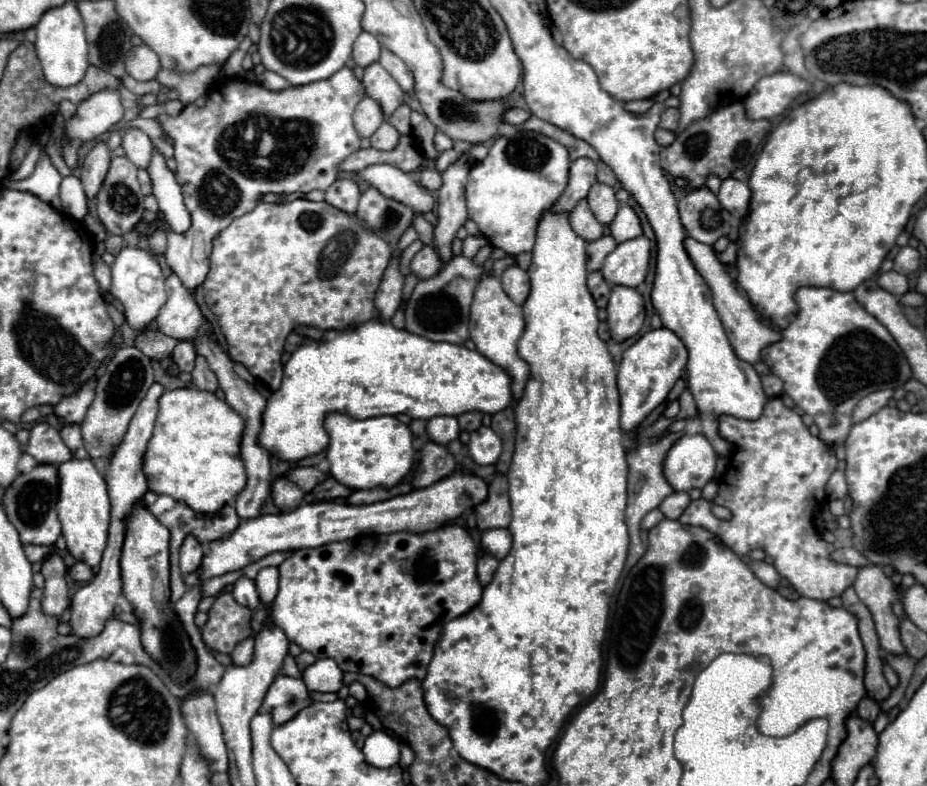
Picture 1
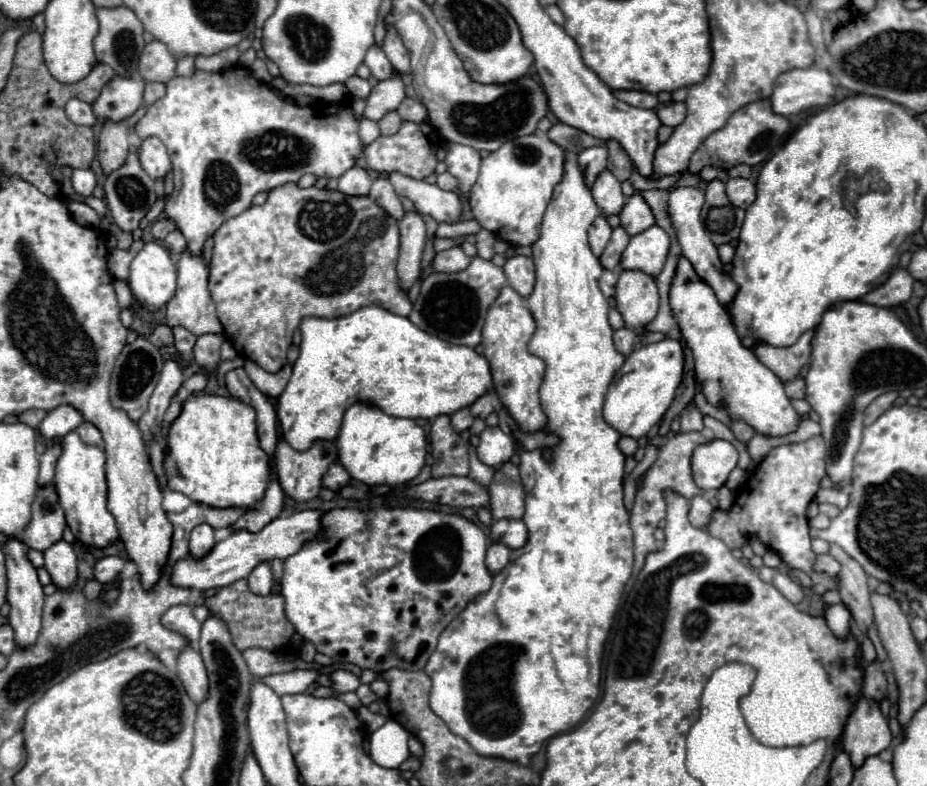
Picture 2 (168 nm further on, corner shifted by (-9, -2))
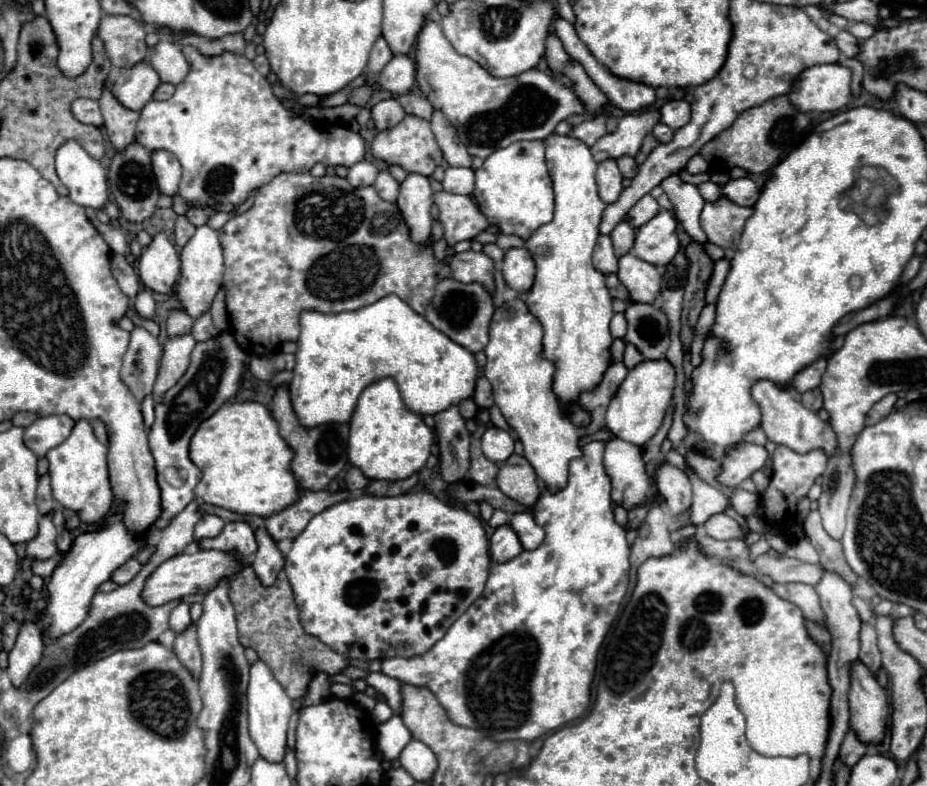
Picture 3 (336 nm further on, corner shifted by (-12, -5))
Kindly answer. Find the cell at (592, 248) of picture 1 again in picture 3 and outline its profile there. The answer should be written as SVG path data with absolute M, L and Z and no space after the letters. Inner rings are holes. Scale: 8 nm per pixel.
M623 220L611 232L611 242L613 242L617 258L623 256L623 254L627 254L633 248L633 242L635 242L635 228L627 220Z

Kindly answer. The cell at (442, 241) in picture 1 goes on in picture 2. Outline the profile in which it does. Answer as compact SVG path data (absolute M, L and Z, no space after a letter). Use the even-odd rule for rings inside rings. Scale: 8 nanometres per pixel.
M450 143L446 149L444 163L448 165L448 173L452 173L458 179L458 193L462 197L470 197L472 185L478 179L480 169L480 153L472 147Z

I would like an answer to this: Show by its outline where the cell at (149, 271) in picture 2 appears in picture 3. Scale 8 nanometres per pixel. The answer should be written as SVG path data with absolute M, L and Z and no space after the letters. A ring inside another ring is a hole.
M163 232L153 236L151 244L139 258L139 276L155 292L169 292L179 278L179 254L171 238Z

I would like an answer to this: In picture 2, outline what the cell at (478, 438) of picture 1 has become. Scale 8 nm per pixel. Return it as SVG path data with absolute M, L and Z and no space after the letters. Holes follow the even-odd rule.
M486 427L480 433L478 459L490 467L498 467L506 463L514 455L514 441L510 435L502 433L500 427Z

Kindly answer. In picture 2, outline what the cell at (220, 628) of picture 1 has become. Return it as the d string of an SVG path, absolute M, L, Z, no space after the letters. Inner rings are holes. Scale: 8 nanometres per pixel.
M240 579L228 587L222 587L216 591L216 595L206 599L206 607L214 617L220 617L232 635L232 643L236 649L246 651L250 647L262 647L268 651L280 651L286 649L290 643L290 635L294 633L292 623L284 615L284 599L282 595L266 595L258 597L250 593L246 579Z

